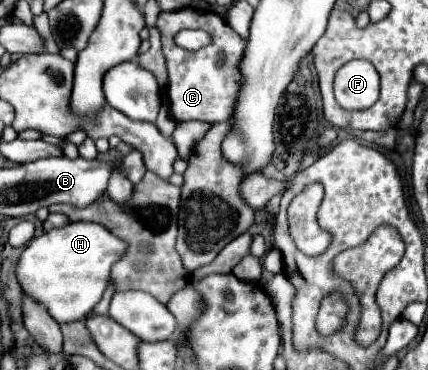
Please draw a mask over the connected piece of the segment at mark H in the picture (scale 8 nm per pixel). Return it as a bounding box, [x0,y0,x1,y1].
[17,222,127,322]

